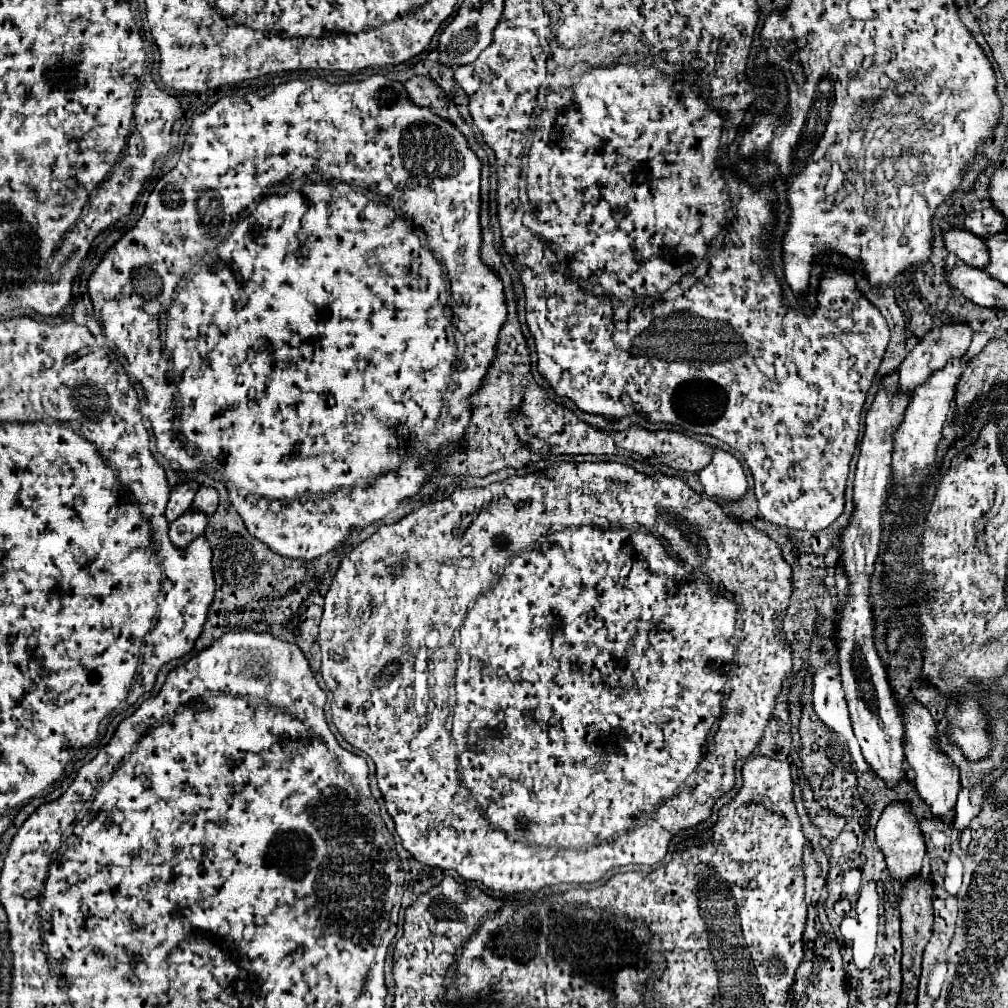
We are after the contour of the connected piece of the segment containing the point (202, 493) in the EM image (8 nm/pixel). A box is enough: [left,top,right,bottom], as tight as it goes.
[192,488,218,516]

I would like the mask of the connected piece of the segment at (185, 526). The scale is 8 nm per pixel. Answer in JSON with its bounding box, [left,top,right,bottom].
[170,512,208,548]

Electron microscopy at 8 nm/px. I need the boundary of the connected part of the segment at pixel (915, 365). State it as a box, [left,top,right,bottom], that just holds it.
[898,322,972,396]

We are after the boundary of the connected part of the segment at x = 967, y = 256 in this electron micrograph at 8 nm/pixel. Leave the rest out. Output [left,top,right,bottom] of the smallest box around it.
[944,230,990,268]

